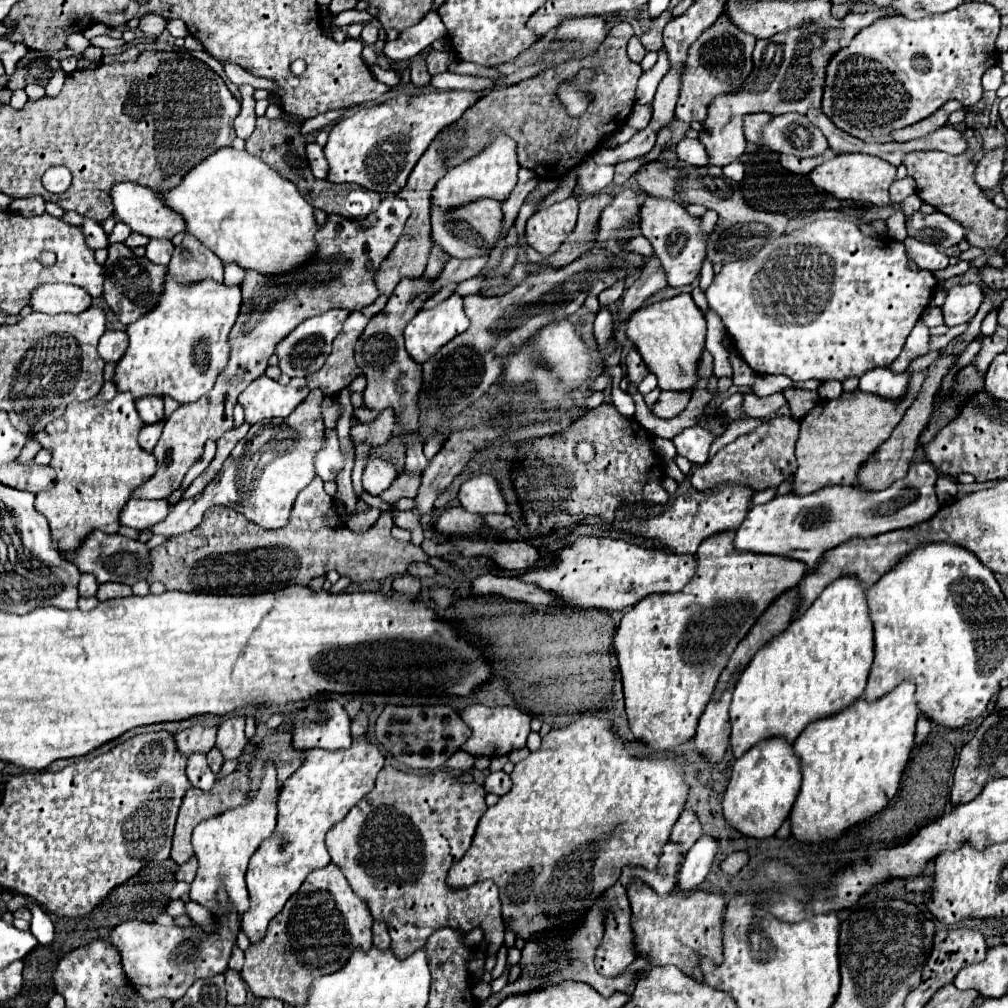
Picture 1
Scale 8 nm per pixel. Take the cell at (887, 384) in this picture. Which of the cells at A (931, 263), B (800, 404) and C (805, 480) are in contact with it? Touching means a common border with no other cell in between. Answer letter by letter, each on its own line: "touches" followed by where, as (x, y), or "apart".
A: apart
B: apart
C: touches (886, 399)

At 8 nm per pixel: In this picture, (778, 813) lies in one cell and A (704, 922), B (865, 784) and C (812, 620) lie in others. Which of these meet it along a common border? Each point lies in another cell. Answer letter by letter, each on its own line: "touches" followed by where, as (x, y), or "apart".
A: apart
B: touches (801, 777)
C: touches (762, 739)

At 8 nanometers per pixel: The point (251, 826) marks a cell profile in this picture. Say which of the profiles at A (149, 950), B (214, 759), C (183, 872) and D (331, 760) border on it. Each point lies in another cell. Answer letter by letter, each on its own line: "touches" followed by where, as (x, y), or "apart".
A: touches (228, 900)
B: apart
C: touches (196, 869)
D: touches (255, 852)

